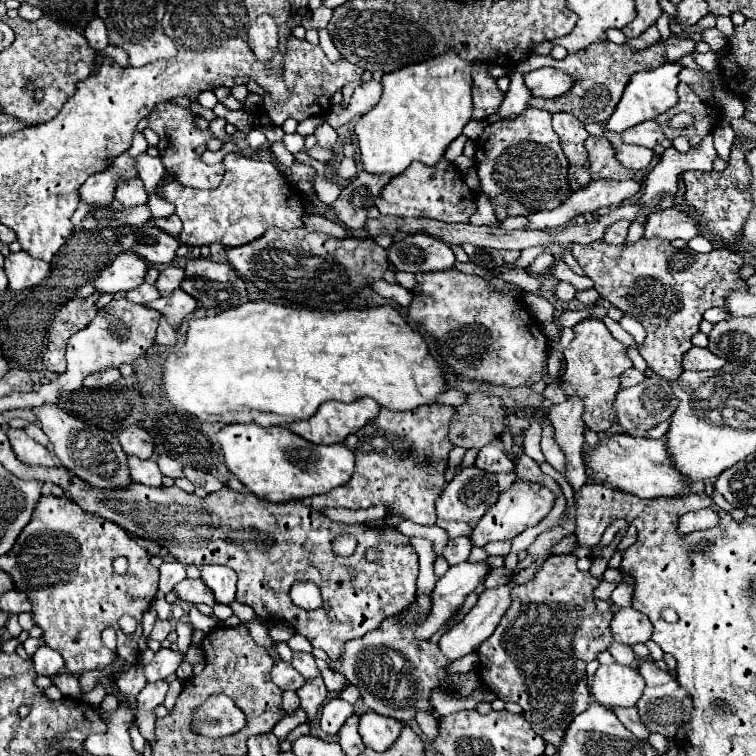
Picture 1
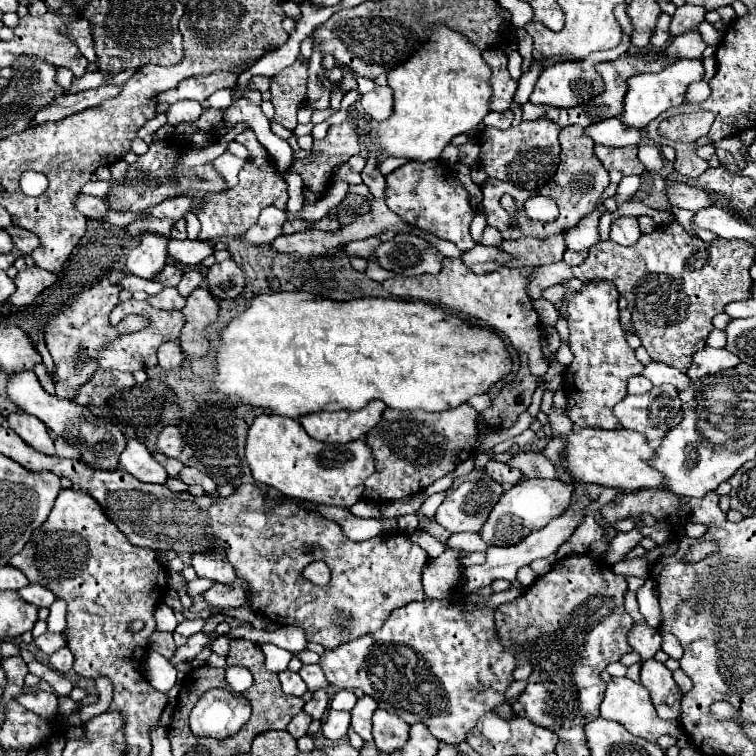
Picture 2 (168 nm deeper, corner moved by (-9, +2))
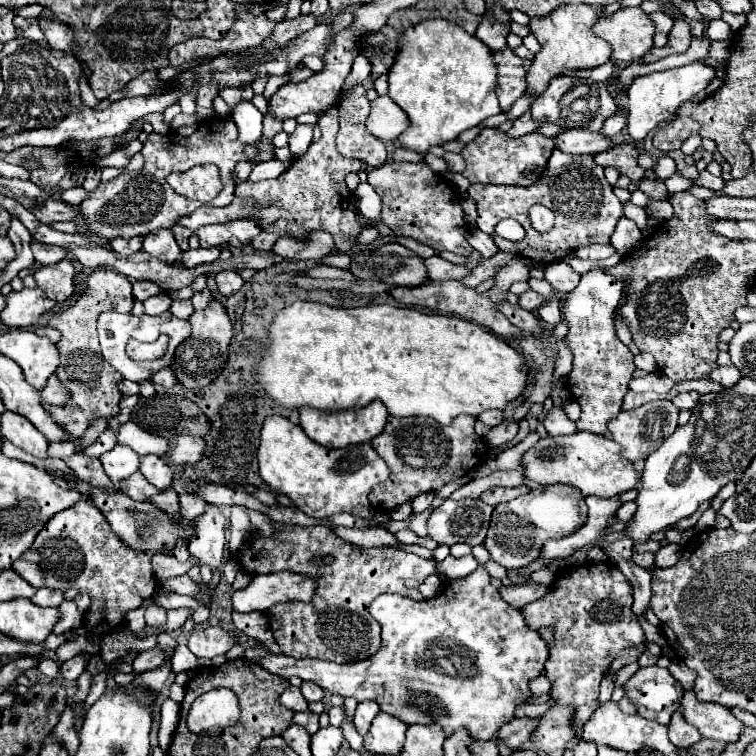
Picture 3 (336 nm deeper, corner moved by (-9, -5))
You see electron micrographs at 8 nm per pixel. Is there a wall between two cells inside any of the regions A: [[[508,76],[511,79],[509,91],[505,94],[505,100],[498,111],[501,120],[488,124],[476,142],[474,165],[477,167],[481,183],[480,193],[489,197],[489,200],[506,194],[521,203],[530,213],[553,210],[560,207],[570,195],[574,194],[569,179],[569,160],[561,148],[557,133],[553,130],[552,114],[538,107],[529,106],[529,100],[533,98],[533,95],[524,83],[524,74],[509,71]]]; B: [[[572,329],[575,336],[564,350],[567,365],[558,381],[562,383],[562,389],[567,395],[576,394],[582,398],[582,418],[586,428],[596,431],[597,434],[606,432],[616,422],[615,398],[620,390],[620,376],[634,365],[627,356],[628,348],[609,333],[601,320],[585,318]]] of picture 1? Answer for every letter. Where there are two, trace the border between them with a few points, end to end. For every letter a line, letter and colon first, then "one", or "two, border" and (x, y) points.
A: two, border (528, 106), (513, 117), (501, 119)
B: one

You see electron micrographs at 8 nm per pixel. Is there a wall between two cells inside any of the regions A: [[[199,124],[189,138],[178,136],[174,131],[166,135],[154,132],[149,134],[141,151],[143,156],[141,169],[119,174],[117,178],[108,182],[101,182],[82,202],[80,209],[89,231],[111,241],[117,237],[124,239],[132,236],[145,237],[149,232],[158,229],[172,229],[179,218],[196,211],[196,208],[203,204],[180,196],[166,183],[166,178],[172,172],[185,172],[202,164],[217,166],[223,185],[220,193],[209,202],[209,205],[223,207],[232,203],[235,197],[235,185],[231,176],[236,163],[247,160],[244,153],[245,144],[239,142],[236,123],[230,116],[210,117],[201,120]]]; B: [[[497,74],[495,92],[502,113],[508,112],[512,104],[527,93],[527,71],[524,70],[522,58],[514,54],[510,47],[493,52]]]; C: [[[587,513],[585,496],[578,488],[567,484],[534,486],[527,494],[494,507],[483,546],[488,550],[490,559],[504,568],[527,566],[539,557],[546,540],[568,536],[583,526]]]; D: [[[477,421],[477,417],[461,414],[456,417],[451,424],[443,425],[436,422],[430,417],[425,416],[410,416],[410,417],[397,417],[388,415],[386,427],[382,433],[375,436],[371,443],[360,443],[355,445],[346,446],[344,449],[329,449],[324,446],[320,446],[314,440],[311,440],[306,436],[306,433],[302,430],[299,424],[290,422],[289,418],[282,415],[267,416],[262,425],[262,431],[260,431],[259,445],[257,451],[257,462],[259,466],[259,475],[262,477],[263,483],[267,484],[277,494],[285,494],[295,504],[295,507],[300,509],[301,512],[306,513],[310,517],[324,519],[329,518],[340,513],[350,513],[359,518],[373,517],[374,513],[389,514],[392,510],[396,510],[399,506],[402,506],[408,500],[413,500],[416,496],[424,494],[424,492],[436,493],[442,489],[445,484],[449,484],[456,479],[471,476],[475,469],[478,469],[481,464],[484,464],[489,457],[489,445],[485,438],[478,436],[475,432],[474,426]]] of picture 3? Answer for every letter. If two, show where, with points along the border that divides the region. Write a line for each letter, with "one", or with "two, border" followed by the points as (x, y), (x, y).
A: one
B: one
C: one
D: two, border (371, 443), (371, 447), (388, 468), (388, 477), (367, 495), (370, 508), (374, 512)

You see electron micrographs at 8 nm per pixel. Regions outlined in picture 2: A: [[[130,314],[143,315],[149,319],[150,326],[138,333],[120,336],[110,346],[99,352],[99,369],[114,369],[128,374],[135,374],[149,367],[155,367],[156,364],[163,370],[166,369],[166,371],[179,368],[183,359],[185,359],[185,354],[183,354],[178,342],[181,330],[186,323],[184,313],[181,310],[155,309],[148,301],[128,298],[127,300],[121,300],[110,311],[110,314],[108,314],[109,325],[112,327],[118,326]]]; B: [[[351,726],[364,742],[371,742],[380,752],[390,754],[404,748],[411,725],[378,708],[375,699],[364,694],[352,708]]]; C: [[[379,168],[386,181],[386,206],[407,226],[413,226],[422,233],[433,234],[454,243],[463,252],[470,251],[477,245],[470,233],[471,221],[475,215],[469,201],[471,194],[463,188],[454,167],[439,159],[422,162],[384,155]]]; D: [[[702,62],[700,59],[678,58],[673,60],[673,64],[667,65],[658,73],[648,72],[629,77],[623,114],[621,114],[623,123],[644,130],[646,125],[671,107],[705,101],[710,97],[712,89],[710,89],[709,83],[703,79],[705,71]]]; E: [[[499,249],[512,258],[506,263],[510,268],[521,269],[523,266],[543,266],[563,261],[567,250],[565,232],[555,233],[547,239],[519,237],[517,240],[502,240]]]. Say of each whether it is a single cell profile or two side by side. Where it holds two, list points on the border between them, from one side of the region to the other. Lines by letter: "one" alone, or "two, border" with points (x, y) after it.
A: two, border (177, 341), (166, 341), (157, 349), (157, 363)
B: two, border (377, 707), (372, 715), (372, 742)
C: two, border (407, 162), (390, 171), (385, 176)
D: two, border (702, 79), (692, 82), (687, 87), (683, 95), (684, 103)
E: one

